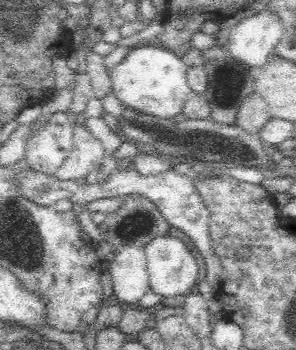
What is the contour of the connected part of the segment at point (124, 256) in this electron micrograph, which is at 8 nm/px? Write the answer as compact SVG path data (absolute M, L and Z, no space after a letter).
M130 244L110 257L114 295L124 309L138 308L140 299L150 287L143 248Z

